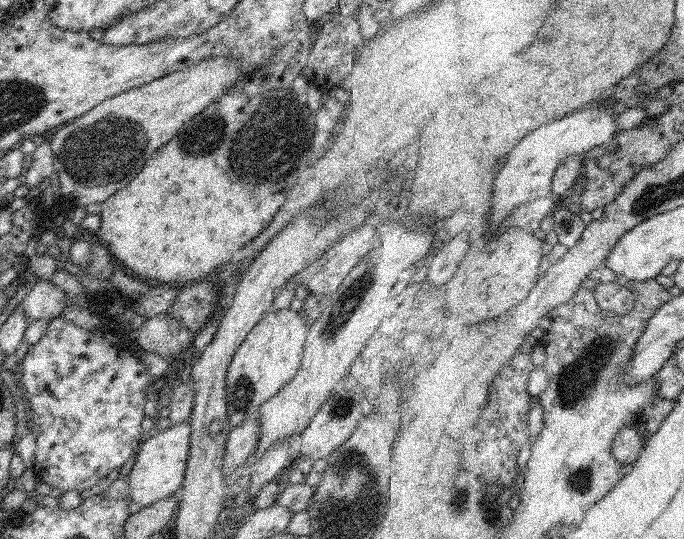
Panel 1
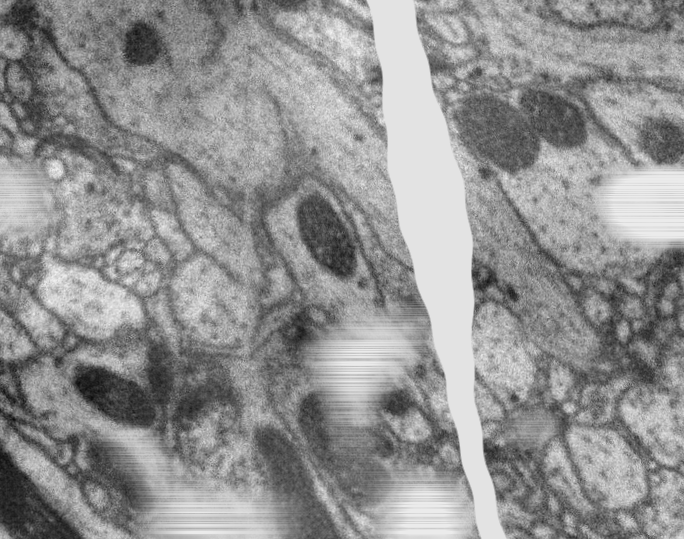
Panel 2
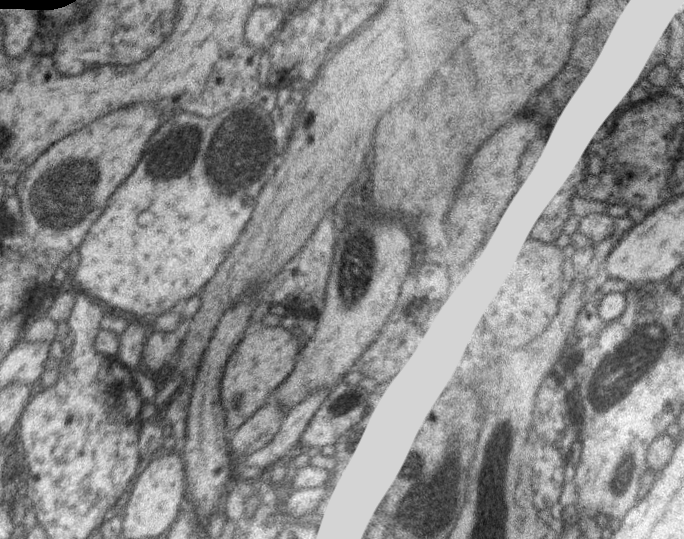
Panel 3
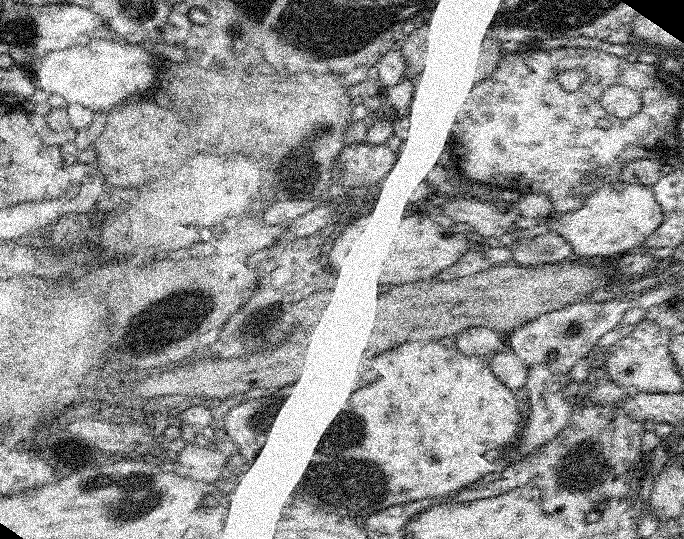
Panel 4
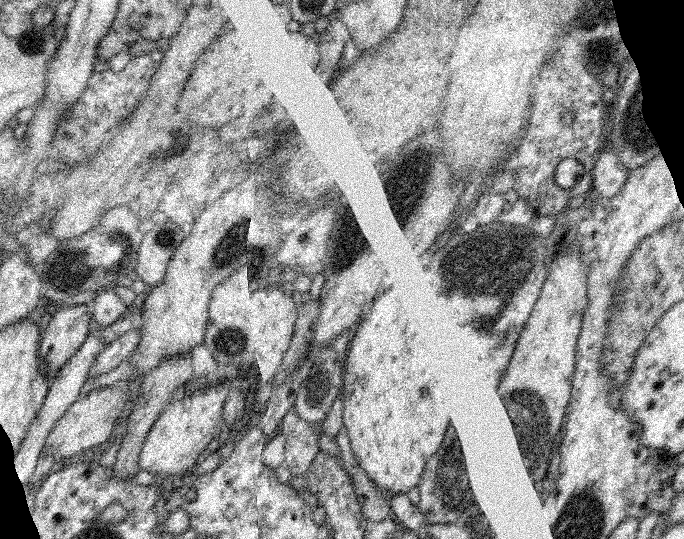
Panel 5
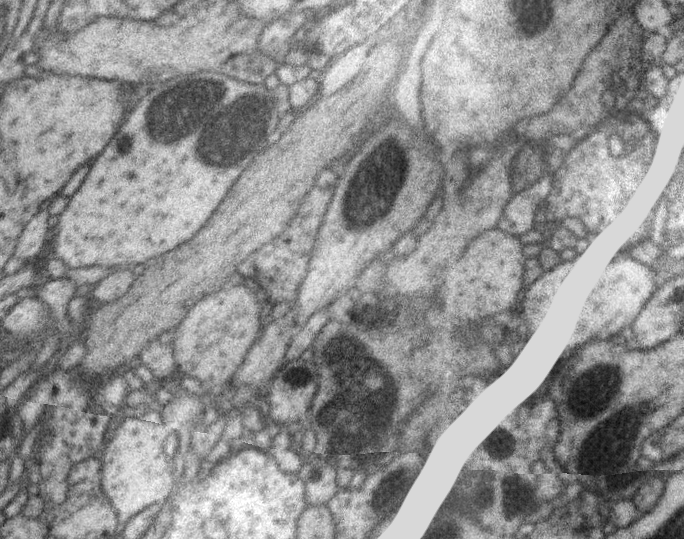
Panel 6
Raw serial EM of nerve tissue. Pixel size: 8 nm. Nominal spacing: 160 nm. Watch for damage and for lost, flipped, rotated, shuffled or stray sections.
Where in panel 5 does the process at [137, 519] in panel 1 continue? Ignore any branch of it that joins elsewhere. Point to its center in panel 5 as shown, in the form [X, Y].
[163, 382]

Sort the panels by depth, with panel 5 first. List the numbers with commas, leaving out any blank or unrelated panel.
5, 1, 3, 2, 6, 4

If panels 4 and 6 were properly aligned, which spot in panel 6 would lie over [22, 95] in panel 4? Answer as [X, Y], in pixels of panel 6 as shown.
[627, 254]

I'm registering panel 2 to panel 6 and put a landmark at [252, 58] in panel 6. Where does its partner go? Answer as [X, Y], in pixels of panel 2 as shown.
[488, 65]

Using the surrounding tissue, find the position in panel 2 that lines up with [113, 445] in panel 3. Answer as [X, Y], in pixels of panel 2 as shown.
[635, 399]

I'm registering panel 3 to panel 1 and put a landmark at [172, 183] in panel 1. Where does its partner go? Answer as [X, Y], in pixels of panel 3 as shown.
[145, 213]

